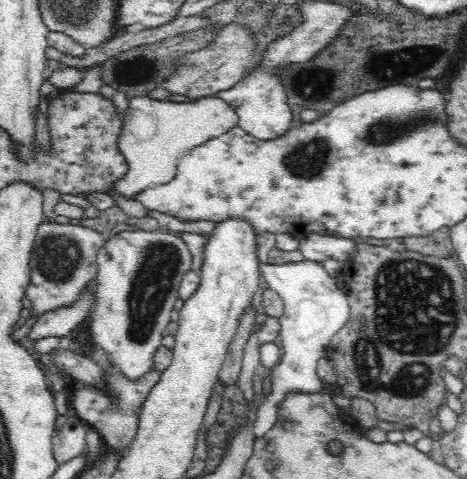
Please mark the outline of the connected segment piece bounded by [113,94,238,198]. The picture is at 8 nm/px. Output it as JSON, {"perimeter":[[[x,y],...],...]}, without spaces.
{"perimeter":[[[154,95],[128,96],[122,126],[117,134],[117,145],[125,158],[127,169],[122,178],[113,183],[113,188],[122,196],[132,198],[144,187],[169,181],[180,153],[234,125],[238,125],[237,116],[218,97],[158,100]]]}

